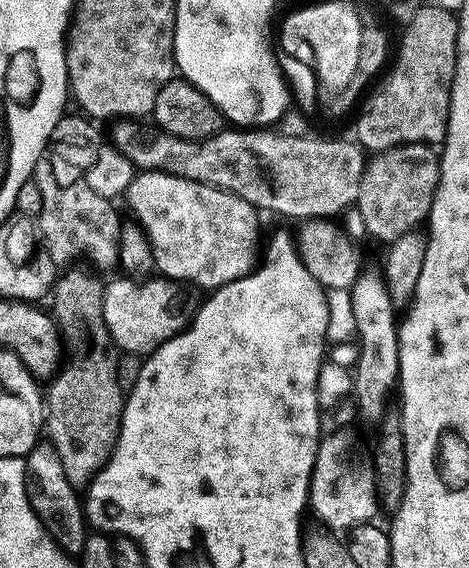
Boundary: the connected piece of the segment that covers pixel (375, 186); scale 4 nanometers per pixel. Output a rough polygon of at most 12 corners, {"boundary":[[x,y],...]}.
{"boundary":[[429,144],[373,154],[354,202],[387,245],[428,218],[440,157]]}

